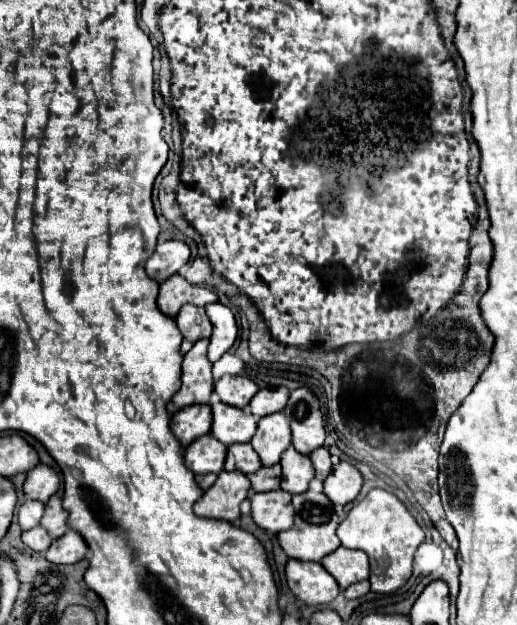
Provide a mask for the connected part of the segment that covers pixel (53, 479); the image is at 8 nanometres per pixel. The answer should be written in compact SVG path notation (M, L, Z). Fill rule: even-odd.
M40 463L40 465L36 465L32 471L28 471L26 481L24 481L24 485L22 485L22 491L24 491L26 497L30 497L30 499L46 503L46 501L58 491L58 485L60 485L58 473L56 473L52 467Z

